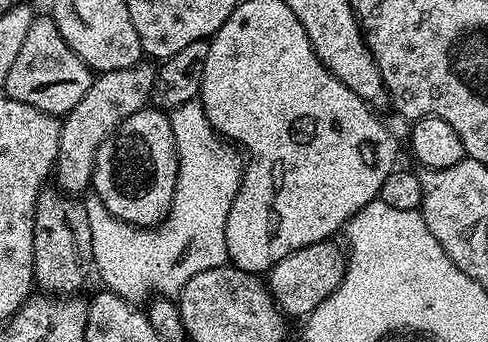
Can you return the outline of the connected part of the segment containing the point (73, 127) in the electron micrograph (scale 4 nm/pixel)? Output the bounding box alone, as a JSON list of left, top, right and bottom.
[53,62,156,194]

